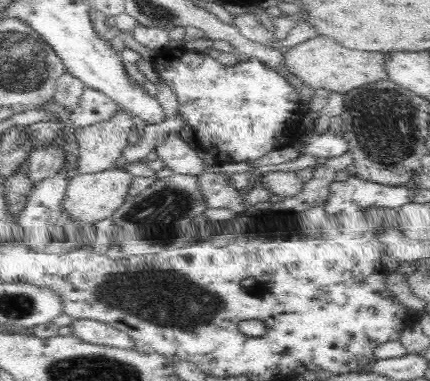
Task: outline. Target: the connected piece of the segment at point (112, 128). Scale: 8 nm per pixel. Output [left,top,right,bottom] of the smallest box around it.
[76,109,133,174]

